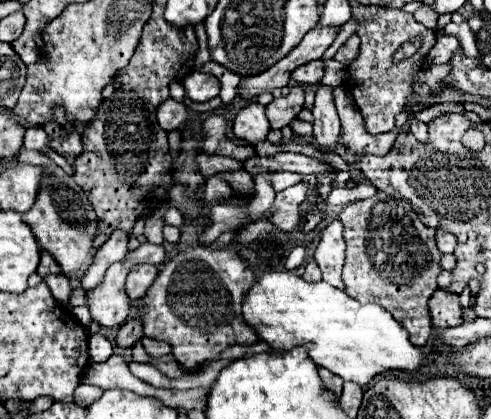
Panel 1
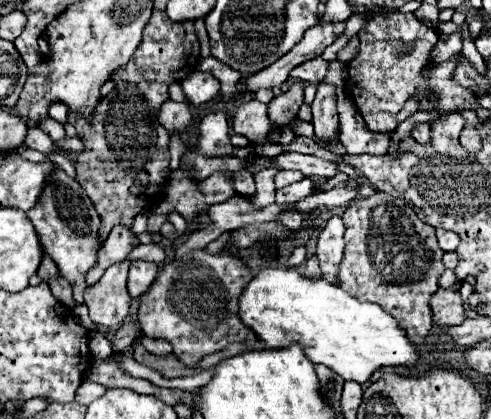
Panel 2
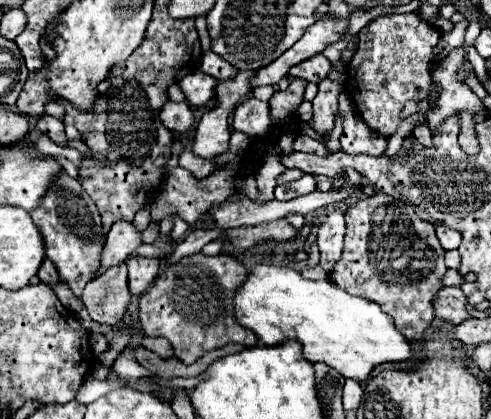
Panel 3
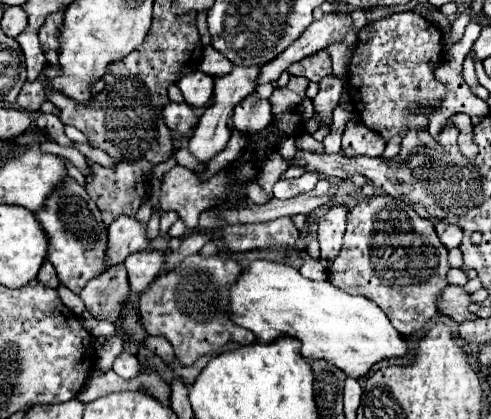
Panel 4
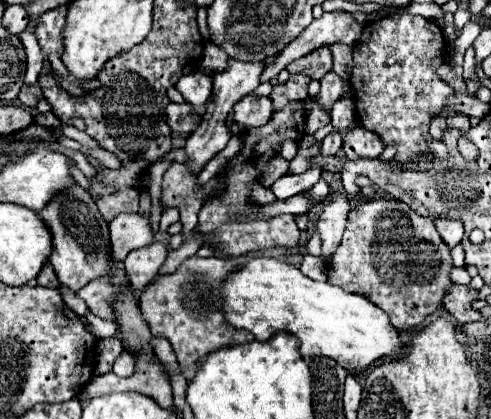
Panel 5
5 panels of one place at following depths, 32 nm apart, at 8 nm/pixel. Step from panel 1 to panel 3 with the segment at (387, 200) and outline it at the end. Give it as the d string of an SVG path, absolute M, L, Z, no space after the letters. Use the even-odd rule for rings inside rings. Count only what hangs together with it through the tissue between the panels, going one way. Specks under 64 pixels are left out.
M376 192L370 198L358 200L354 206L350 206L344 214L346 220L346 238L344 238L344 252L340 262L334 268L332 282L346 290L348 294L360 296L364 300L376 302L388 316L392 316L396 328L414 342L422 340L422 334L430 328L434 320L434 308L432 308L432 296L442 288L440 278L446 272L444 264L444 248L440 248L440 242L434 234L434 226L430 222L424 222L416 216L412 204L404 200L396 200L384 192Z

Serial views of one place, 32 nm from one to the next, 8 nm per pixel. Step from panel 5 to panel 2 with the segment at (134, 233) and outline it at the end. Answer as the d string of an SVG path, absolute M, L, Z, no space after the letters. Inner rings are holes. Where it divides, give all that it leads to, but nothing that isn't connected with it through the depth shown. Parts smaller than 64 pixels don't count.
M116 226L108 240L100 246L100 252L98 252L98 260L96 260L96 268L92 268L92 272L88 272L86 276L86 286L92 286L96 284L96 280L100 280L100 276L104 276L106 268L116 264L116 262L122 262L130 252L132 252L132 240L136 236L132 234L130 228L124 228L124 226Z

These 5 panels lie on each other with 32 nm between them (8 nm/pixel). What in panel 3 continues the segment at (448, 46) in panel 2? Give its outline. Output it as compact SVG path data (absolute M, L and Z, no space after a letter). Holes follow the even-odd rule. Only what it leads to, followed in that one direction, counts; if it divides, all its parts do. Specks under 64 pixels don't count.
M460 22L456 24L456 28L450 32L450 34L442 34L442 42L438 44L438 58L446 58L454 48L460 48L462 42L464 42L464 32L466 32L466 26L468 22Z

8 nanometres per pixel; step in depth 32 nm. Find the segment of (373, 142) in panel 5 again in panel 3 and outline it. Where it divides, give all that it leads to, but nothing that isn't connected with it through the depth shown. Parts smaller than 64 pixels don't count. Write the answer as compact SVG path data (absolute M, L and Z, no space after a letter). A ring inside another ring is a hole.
M346 90L340 92L340 106L342 114L342 136L340 144L346 154L370 154L370 156L380 156L386 152L388 138L380 136L378 132L372 132L360 116L354 114L354 104L348 96Z

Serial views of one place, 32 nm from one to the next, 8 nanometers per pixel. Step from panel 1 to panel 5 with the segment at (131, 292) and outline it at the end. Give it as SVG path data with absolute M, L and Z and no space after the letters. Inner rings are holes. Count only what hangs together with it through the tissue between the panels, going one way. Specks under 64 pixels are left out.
M150 244L146 248L130 252L124 264L134 292L142 292L158 276L158 270L164 264L166 254L168 248L164 244Z

